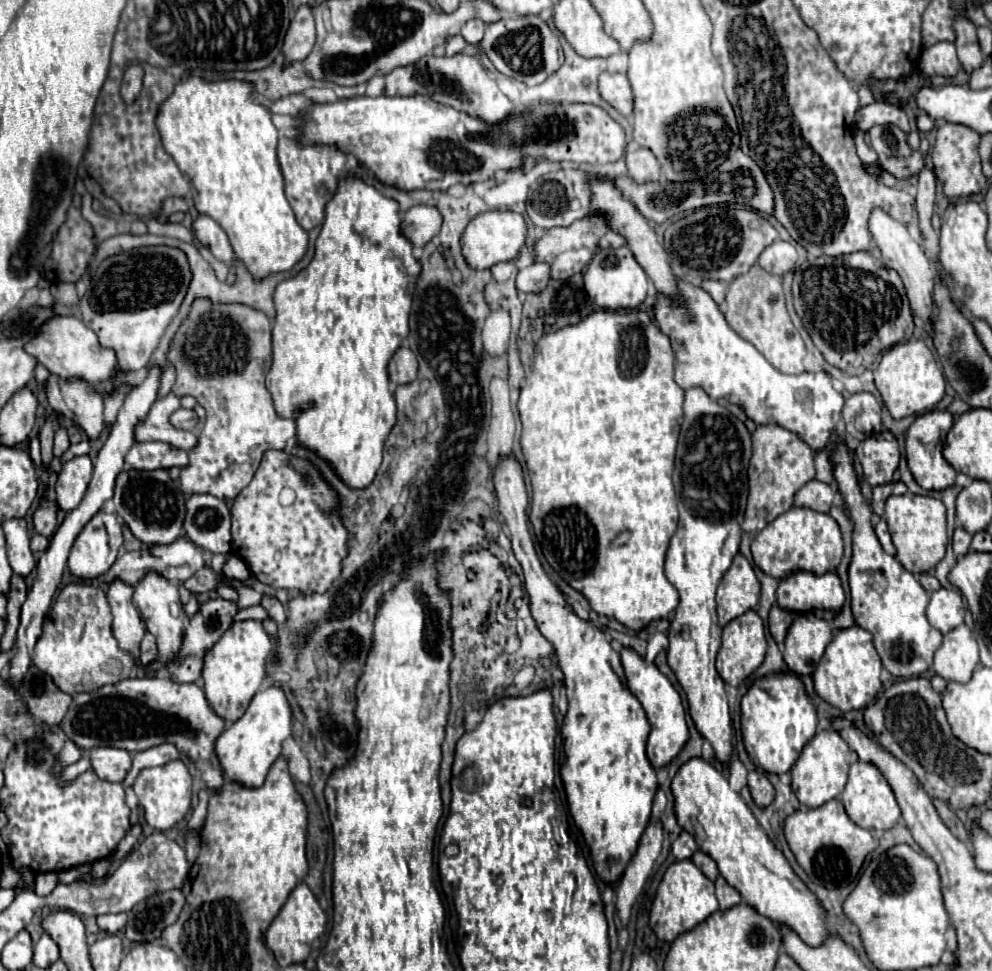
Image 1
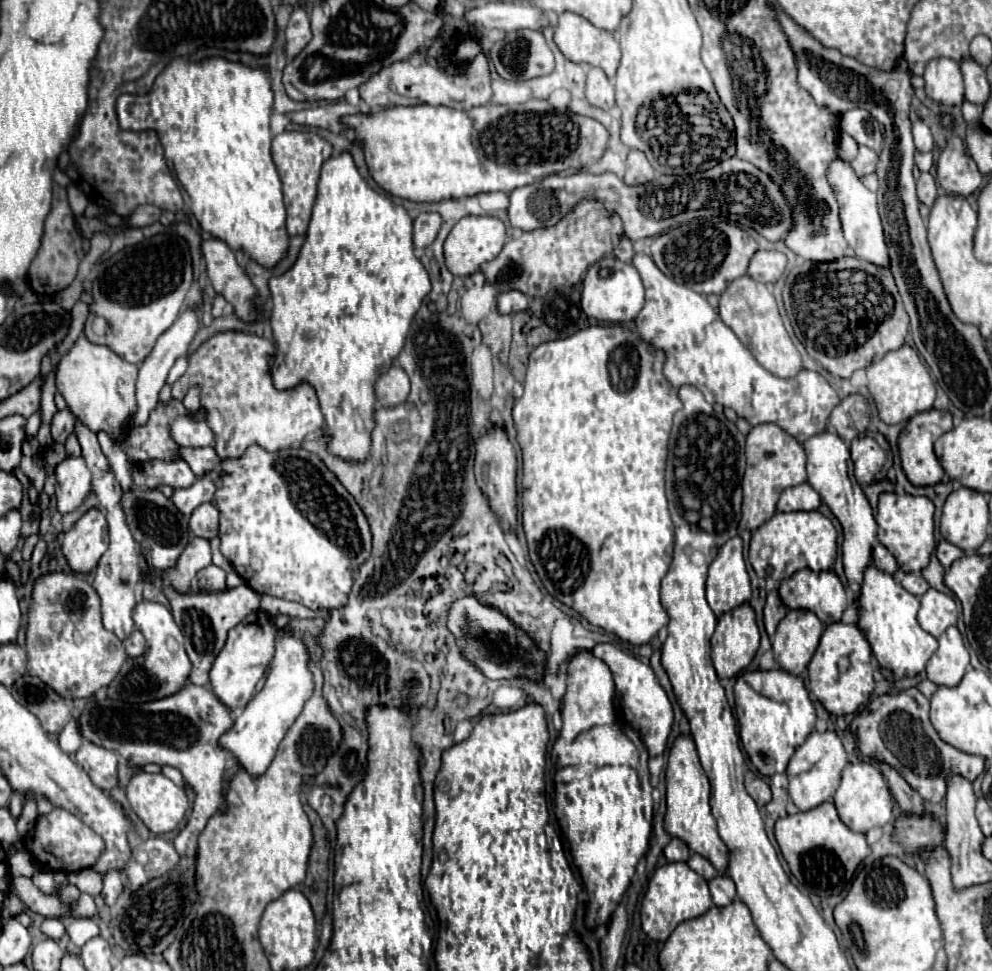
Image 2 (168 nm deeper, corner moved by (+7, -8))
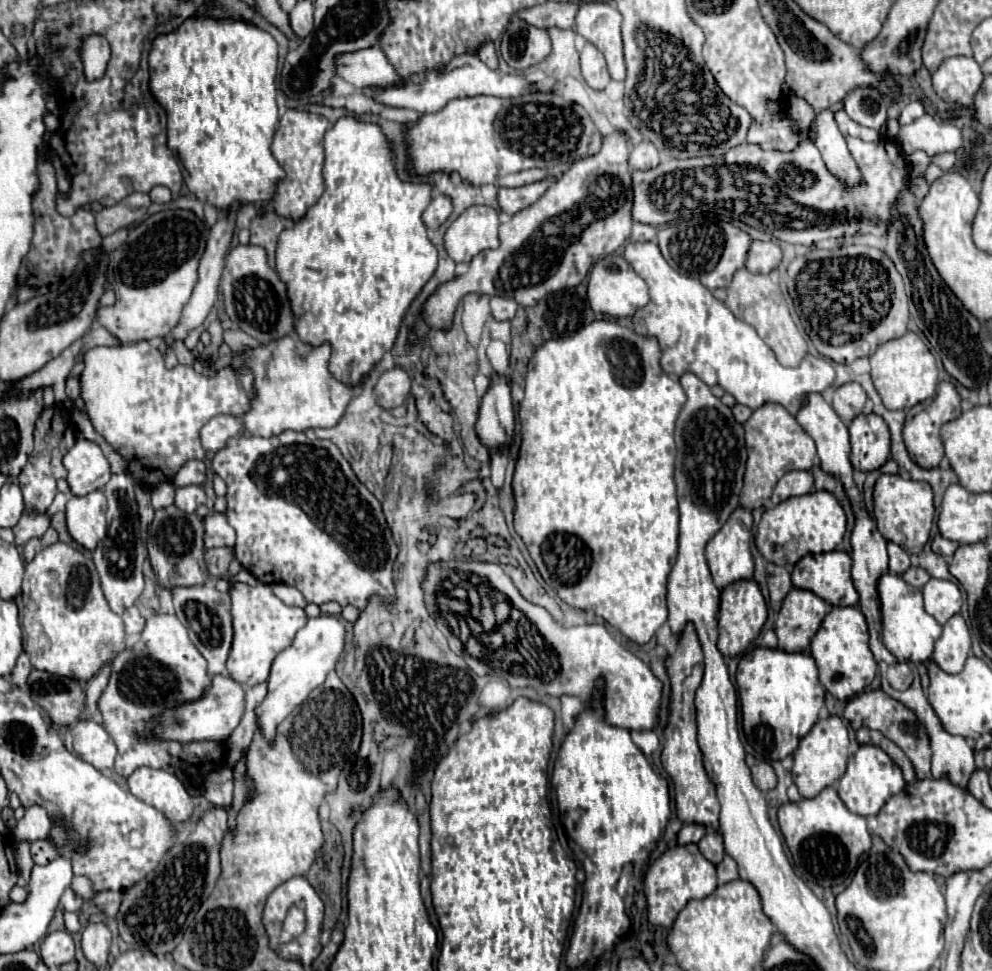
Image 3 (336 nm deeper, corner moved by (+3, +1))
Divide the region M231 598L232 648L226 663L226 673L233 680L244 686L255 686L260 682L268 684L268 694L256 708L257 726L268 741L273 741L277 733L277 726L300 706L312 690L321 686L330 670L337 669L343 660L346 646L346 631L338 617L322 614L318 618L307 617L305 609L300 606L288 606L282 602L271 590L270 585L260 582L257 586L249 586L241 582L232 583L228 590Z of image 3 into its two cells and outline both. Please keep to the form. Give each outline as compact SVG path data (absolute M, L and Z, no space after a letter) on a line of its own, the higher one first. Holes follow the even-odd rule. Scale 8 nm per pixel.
M241 582L232 583L228 590L231 598L232 628L234 631L232 638L232 648L226 663L226 673L231 675L233 680L244 686L255 686L260 682L266 682L269 678L271 666L275 657L292 644L298 630L307 623L305 609L300 606L288 606L282 602L271 590L270 585L260 582L257 586L249 586Z
M322 614L318 618L309 617L303 628L298 630L292 644L275 657L267 681L268 694L256 708L257 726L268 741L273 741L277 726L300 706L312 690L321 686L330 670L337 669L343 660L346 646L346 631L338 617Z

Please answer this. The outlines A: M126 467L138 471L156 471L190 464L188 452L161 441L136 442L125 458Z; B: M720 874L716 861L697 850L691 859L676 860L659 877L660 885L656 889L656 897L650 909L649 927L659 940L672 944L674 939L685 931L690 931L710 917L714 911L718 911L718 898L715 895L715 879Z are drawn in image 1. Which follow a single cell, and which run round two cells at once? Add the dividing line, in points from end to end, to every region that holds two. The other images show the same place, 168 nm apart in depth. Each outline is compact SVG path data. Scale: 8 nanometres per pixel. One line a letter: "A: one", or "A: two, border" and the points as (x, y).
A: one
B: two, border (691, 859), (702, 871), (714, 882)

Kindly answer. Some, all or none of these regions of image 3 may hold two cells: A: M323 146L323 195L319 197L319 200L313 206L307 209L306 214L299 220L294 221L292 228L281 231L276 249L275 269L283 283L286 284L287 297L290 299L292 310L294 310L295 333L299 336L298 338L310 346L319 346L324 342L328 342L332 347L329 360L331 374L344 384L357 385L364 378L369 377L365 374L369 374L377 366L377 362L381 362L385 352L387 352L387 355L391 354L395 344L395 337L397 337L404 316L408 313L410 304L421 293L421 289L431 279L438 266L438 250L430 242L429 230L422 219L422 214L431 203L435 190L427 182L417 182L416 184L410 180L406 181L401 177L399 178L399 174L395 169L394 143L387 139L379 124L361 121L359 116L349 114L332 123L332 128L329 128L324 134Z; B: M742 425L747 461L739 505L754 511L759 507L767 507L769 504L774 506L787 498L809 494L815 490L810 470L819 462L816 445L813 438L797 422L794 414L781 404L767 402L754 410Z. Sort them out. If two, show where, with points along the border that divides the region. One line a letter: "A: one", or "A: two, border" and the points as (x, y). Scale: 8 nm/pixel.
A: one
B: two, border (809, 471), (787, 471), (772, 488), (769, 498), (770, 503)

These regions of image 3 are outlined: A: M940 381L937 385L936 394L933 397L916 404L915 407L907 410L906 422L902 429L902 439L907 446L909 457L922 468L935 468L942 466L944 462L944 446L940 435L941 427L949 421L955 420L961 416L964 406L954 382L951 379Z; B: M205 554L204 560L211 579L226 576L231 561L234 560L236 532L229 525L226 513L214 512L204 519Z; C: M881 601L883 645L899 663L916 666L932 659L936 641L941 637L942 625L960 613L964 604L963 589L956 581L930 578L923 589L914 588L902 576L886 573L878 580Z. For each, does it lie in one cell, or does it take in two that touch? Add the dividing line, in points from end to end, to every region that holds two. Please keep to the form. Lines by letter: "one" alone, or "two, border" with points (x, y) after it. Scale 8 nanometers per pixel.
A: one
B: two, border (206, 549), (220, 546), (233, 549)
C: two, border (921, 589), (924, 609), (941, 625)

